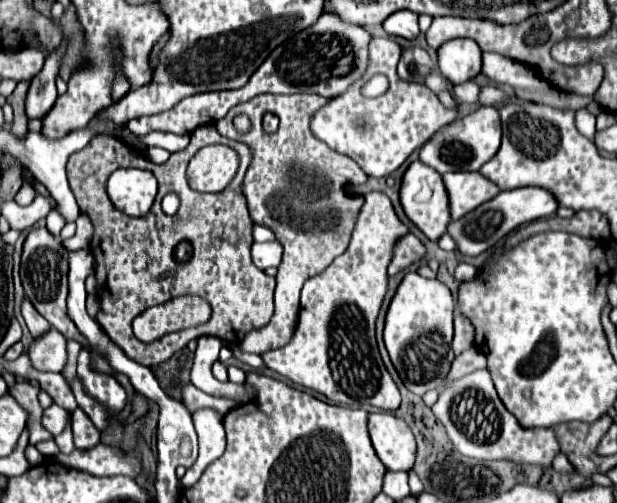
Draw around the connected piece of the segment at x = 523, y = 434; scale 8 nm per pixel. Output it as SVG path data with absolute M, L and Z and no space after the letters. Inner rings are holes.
M478 369L450 387L446 387L432 407L434 415L442 421L452 439L454 447L480 461L514 461L518 465L540 465L550 467L554 457L560 453L560 445L554 429L546 427L522 427L516 417L498 401L488 369ZM488 431L488 433L486 433Z

